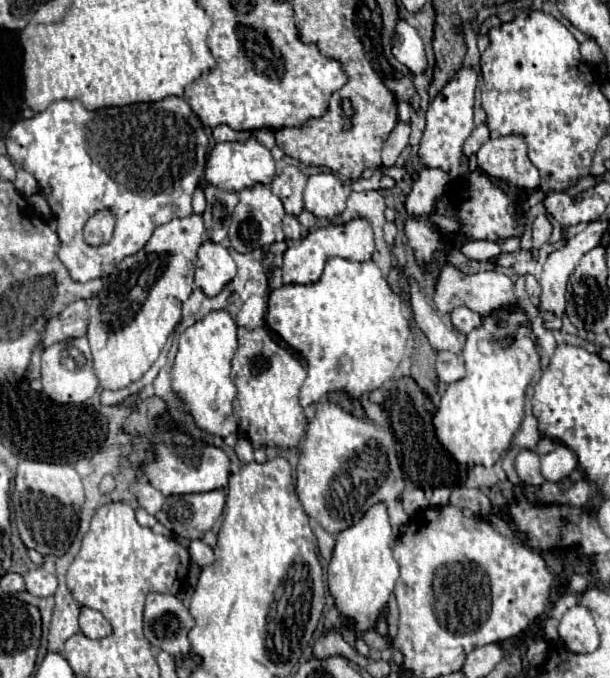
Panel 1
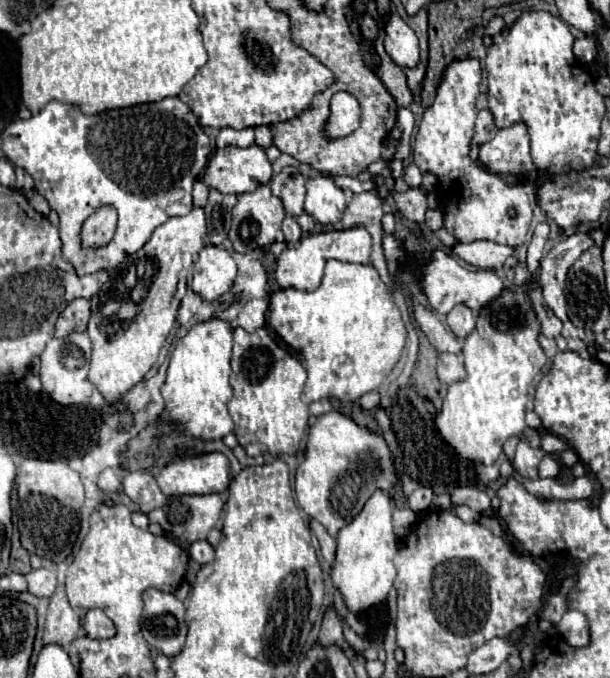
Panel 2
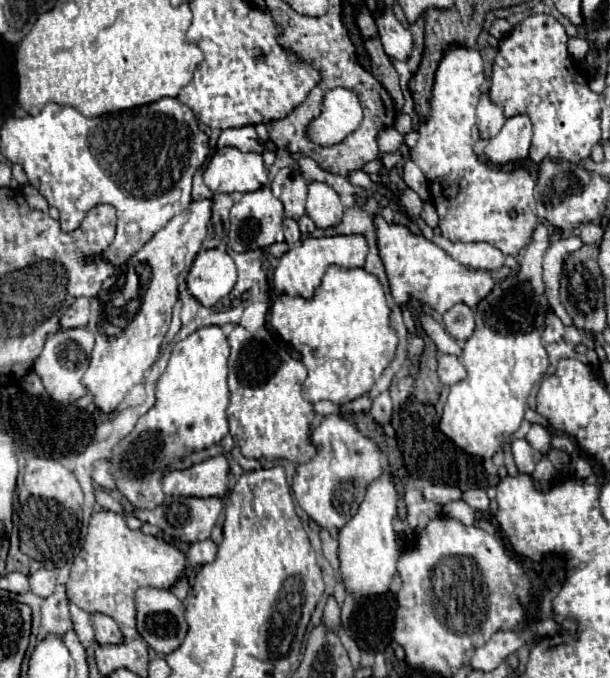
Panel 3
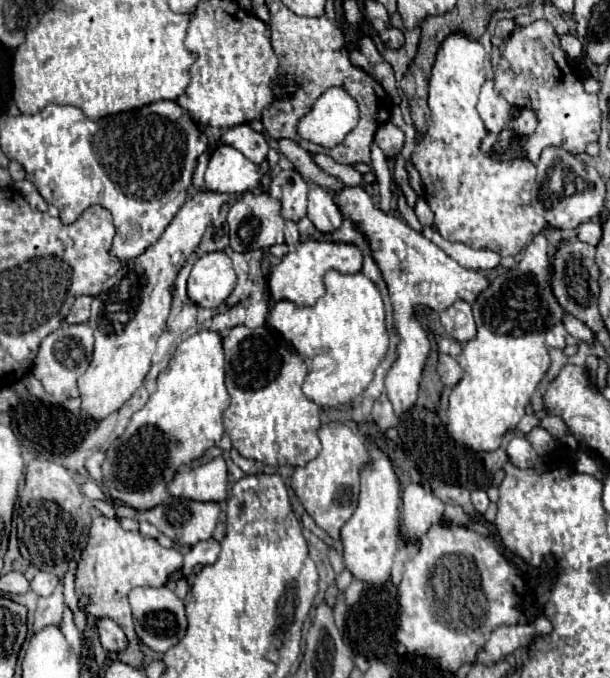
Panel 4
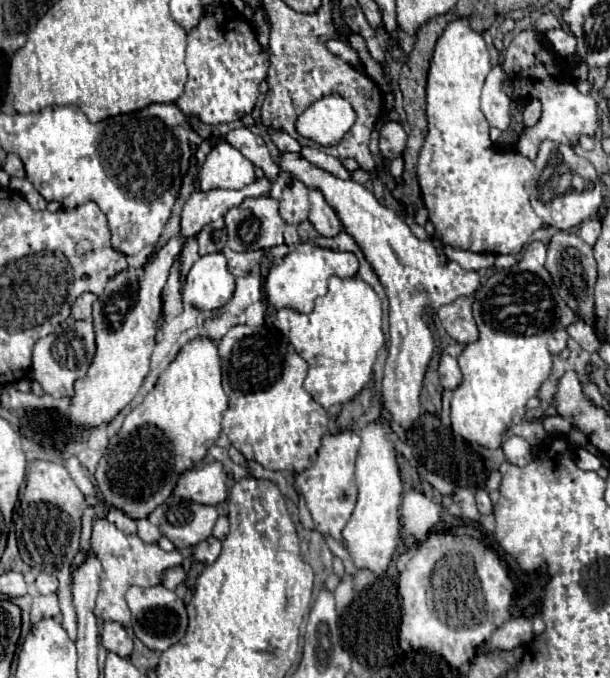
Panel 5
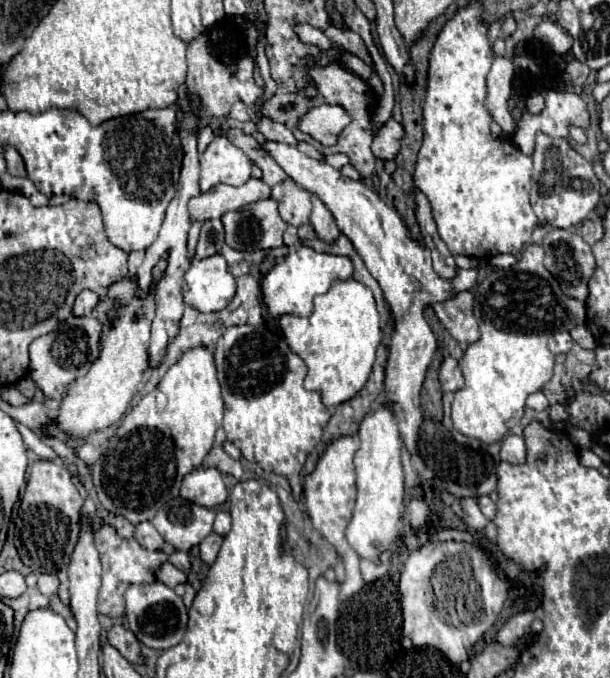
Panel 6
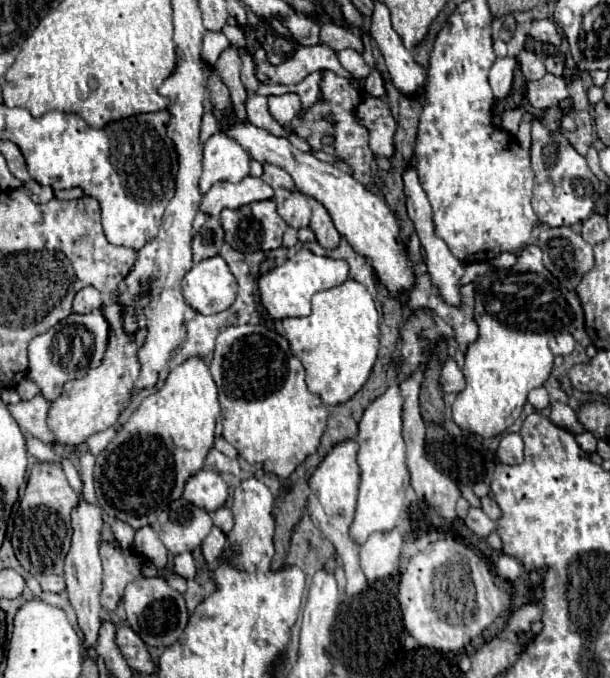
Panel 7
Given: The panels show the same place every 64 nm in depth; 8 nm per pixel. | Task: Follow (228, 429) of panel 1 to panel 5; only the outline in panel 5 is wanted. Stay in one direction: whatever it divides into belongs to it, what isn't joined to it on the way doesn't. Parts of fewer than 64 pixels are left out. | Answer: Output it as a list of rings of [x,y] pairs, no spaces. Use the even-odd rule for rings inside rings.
[[[194,338],[184,344],[178,356],[170,362],[170,366],[160,374],[154,390],[144,398],[144,402],[134,408],[126,420],[122,430],[110,440],[106,456],[102,456],[96,468],[96,484],[104,502],[112,508],[126,512],[130,518],[146,518],[156,506],[164,504],[172,494],[178,476],[190,466],[198,464],[210,446],[214,446],[220,434],[222,414],[228,408],[228,396],[222,390],[222,366],[218,346],[212,338]]]

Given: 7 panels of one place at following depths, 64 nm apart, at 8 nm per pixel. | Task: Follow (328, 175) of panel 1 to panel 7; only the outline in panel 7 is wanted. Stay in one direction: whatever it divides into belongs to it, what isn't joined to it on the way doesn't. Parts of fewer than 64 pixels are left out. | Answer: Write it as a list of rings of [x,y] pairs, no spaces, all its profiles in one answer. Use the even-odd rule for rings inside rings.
[[[314,198],[308,200],[312,206],[312,218],[310,218],[310,228],[316,234],[316,240],[320,242],[322,248],[336,248],[340,242],[340,234],[328,214],[328,210]]]

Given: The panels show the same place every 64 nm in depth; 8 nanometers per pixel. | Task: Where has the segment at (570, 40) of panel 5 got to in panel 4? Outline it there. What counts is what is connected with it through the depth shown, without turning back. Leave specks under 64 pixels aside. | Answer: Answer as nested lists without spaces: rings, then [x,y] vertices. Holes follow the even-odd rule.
[[[572,34],[560,36],[560,46],[562,46],[562,50],[566,52],[568,58],[580,58],[582,52],[584,52],[582,42],[580,42],[576,36],[572,36]]]

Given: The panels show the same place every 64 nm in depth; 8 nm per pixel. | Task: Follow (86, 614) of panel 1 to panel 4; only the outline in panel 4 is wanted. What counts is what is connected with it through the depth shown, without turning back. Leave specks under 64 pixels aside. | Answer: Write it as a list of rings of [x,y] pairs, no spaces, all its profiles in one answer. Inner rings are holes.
[[[100,618],[96,620],[96,628],[98,628],[98,638],[104,650],[108,652],[122,652],[128,646],[128,640],[122,632],[122,628],[110,620],[110,618]]]

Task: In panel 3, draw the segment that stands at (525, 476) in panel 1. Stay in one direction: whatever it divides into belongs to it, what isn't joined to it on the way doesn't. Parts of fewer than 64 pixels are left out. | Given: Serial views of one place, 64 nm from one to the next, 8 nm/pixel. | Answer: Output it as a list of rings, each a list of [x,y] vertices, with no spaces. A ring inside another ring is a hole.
[[[516,440],[512,444],[512,454],[514,454],[514,462],[522,474],[532,474],[538,460],[544,456],[542,452],[534,450],[526,440]]]

